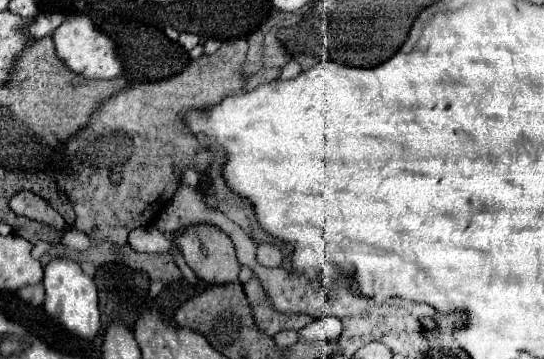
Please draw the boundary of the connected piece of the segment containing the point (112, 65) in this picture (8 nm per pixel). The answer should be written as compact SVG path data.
M69 17L53 35L57 55L73 69L89 79L113 79L123 73L123 63L117 57L117 47L111 37L99 31L89 17Z

